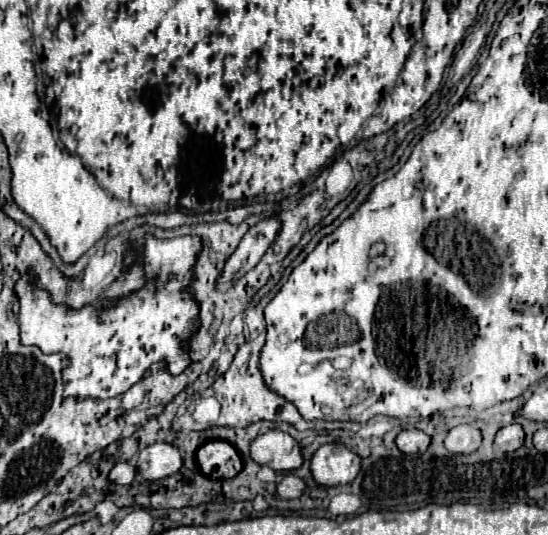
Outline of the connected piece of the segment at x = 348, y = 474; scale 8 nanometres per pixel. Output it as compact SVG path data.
M324 444L314 452L310 472L320 486L348 484L360 472L360 456L344 444Z

